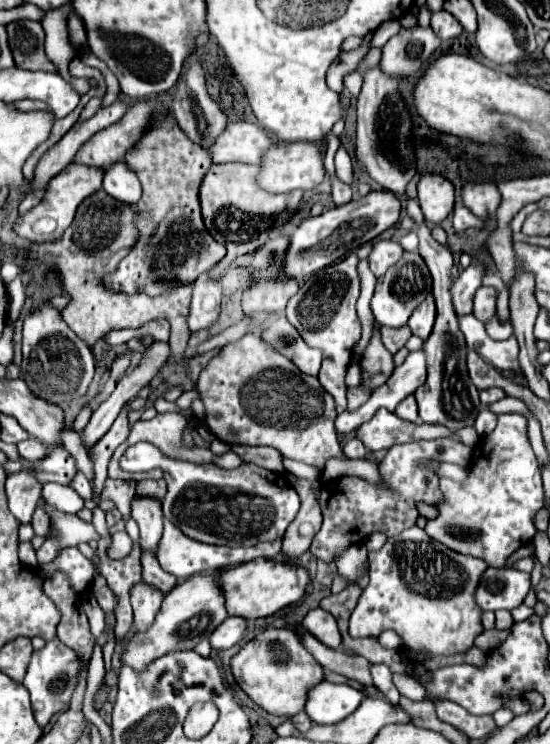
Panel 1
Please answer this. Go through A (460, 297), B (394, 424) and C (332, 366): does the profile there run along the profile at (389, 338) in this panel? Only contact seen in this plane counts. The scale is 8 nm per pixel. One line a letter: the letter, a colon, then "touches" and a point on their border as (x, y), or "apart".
A: apart
B: apart
C: apart

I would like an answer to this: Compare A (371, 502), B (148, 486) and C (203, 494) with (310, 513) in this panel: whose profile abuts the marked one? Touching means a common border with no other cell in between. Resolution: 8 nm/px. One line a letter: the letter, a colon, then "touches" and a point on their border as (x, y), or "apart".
A: touches (320, 516)
B: apart
C: touches (299, 507)

